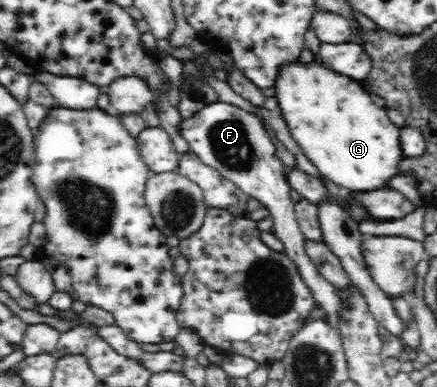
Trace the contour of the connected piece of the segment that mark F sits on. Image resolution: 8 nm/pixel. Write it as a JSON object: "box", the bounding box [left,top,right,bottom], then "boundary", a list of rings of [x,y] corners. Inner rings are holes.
{"box":[176,101,341,317],"boundary":[[[224,101],[203,105],[190,117],[180,118],[176,130],[187,141],[189,151],[196,153],[206,164],[216,166],[240,189],[264,202],[270,208],[273,233],[283,242],[284,253],[296,265],[303,282],[308,286],[315,305],[332,317],[341,308],[341,298],[337,290],[318,270],[306,252],[306,236],[300,228],[290,198],[290,187],[283,174],[284,164],[274,155],[275,146],[258,117]]]}

